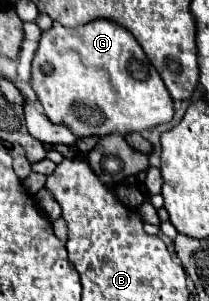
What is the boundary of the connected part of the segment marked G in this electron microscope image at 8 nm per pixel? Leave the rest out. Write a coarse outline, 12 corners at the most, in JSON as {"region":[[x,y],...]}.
{"region":[[123,26],[41,32],[31,86],[79,138],[173,118]]}

